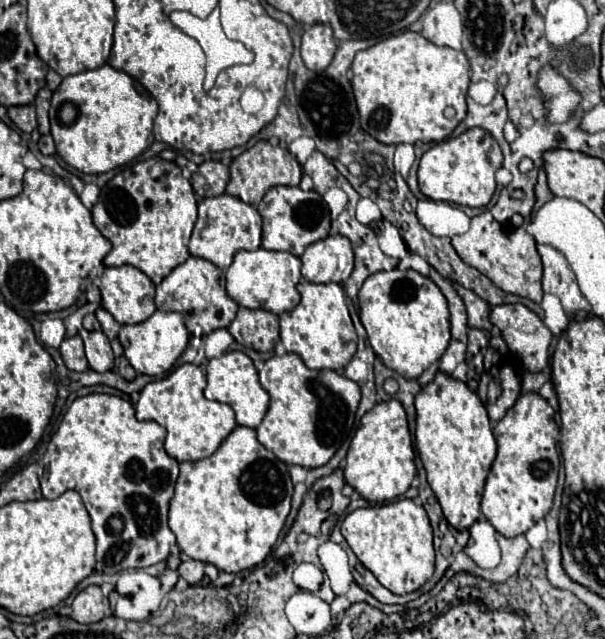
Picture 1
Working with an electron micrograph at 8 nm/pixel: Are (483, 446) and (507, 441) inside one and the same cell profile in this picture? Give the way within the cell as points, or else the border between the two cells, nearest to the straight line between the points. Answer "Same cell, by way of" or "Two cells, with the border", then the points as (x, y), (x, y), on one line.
Two cells, with the border (482, 515), (482, 493), (488, 473), (497, 455), (497, 443), (493, 434), (493, 426)

